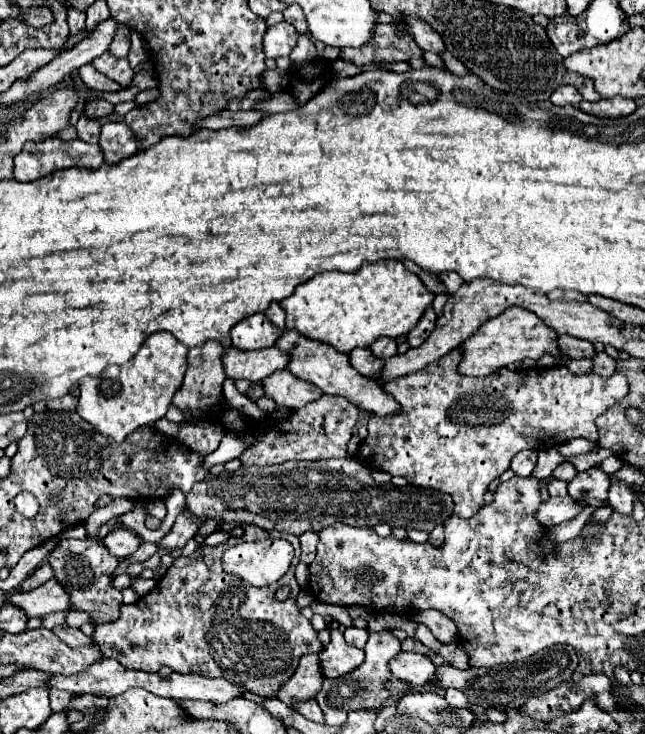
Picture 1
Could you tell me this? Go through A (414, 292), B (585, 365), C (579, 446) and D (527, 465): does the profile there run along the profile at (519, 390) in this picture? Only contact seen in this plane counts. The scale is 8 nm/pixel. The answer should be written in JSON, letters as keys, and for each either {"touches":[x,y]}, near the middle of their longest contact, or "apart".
{"A":"apart","B":{"touches":[575,371]},"C":{"touches":[577,438]},"D":{"touches":[518,452]}}

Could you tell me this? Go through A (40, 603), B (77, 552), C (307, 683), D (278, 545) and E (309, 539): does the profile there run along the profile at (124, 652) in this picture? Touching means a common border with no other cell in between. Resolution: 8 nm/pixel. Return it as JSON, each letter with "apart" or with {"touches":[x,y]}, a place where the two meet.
{"A":"apart","B":{"touches":[113,621]},"C":{"touches":[295,670]},"D":{"touches":[264,584]},"E":{"touches":[300,548]}}

